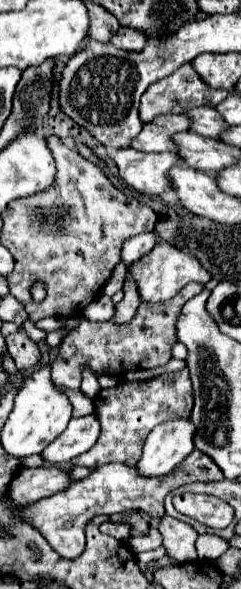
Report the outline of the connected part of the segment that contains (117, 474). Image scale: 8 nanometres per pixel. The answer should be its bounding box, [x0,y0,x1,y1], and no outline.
[18,450,222,558]

